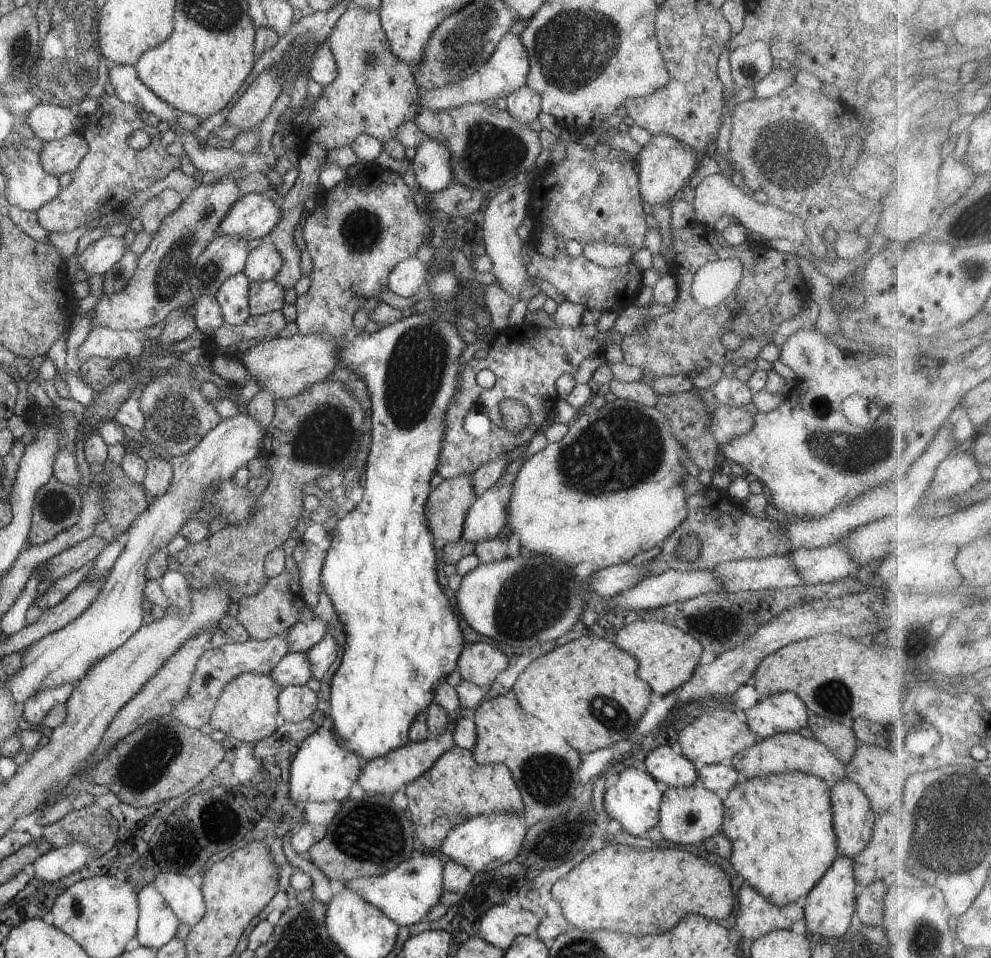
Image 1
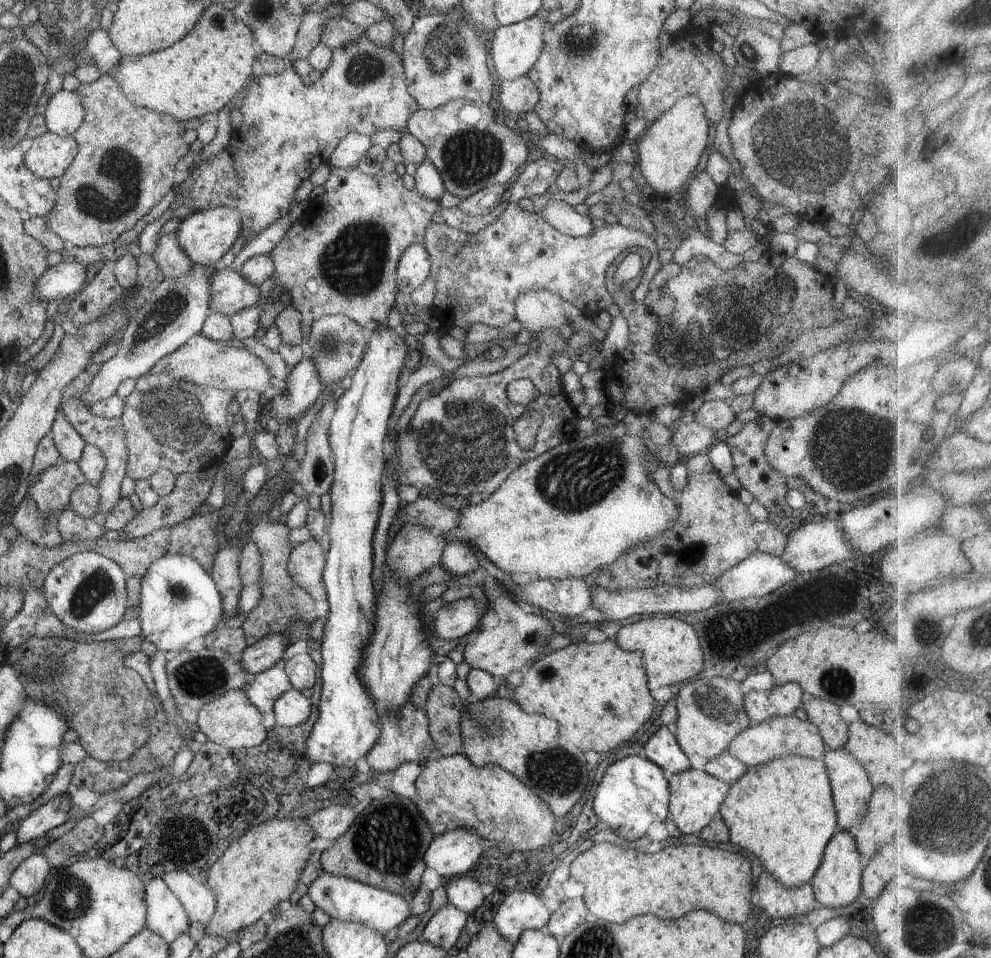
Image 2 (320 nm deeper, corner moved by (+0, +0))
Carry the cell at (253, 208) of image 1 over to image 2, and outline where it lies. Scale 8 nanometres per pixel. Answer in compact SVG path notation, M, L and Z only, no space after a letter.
M218 206L214 209L195 211L188 218L184 218L178 226L178 231L176 230L176 240L194 265L217 266L240 236L240 228L242 228L240 212L228 206Z

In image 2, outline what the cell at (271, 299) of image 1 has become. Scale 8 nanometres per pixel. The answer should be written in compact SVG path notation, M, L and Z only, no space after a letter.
M219 266L210 284L212 284L210 298L212 313L230 317L246 307L258 306L261 298L258 286L246 282L238 271L229 267Z

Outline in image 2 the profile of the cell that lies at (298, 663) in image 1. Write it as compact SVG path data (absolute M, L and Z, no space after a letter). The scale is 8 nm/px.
M274 665L254 676L254 682L247 688L247 698L260 713L268 713L273 711L276 698L292 688L285 669Z

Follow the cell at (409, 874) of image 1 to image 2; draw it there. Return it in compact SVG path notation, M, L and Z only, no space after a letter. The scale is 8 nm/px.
M323 870L320 876L310 884L307 894L316 908L327 913L331 918L364 924L364 926L368 926L382 935L386 935L389 930L398 927L412 916L410 906L412 901L410 899L369 886L349 877L333 876Z

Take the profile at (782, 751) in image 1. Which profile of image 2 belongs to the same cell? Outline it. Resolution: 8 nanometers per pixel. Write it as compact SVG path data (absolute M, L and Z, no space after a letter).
M793 714L766 720L762 724L748 726L744 732L740 732L730 742L727 752L730 756L734 756L736 760L740 760L749 769L750 767L768 764L773 759L776 760L776 758L782 758L782 756L823 759L824 754L829 752L829 749L823 742L818 728L812 722L800 720Z

